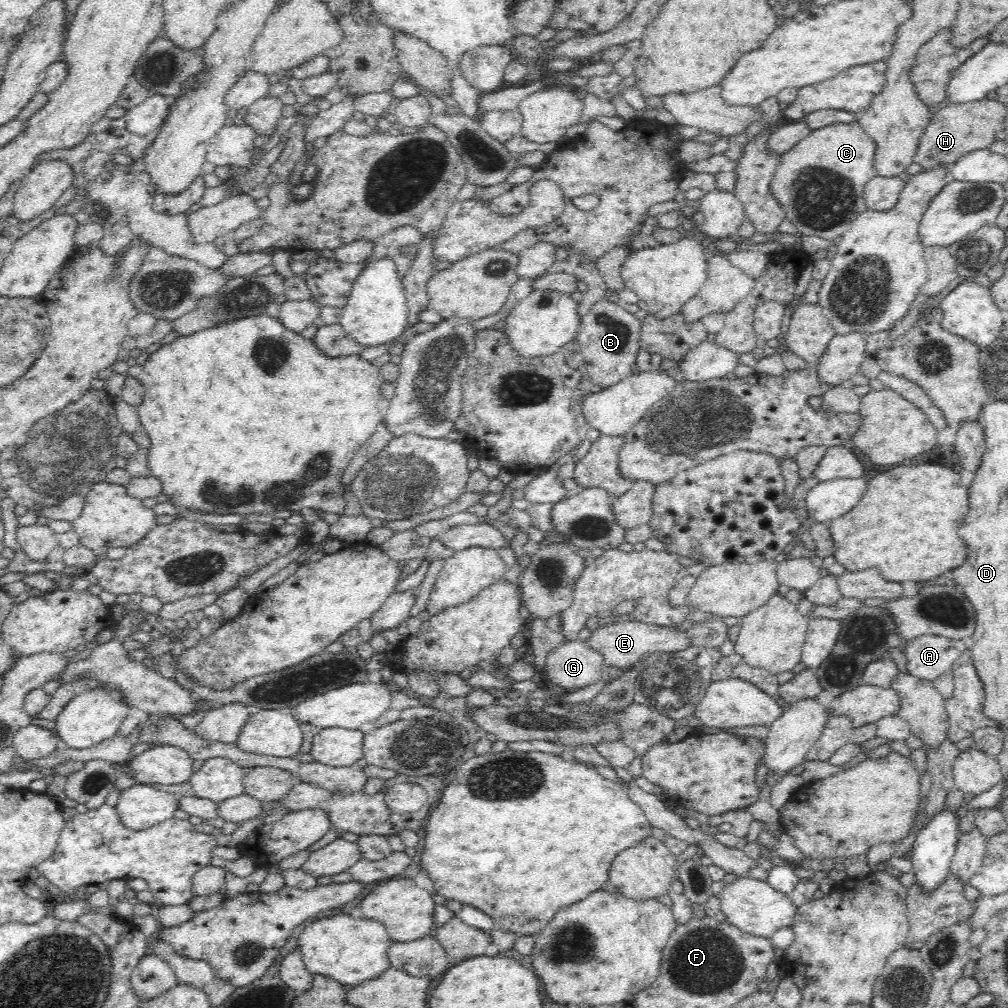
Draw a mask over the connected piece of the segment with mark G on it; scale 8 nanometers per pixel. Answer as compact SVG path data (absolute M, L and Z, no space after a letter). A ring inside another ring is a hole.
M566 641L547 656L546 684L554 691L583 689L601 679L603 661L603 655L590 648L586 641Z

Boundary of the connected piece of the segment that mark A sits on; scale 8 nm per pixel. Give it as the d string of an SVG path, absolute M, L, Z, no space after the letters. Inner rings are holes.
M925 634L905 641L908 673L924 682L932 682L952 670L953 662L968 653L962 640Z

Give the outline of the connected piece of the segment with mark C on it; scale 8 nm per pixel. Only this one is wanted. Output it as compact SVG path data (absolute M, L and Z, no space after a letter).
M854 121L813 130L782 155L770 188L798 234L837 242L850 230L852 222L867 210L864 192L867 182L877 175L875 154L876 141Z

